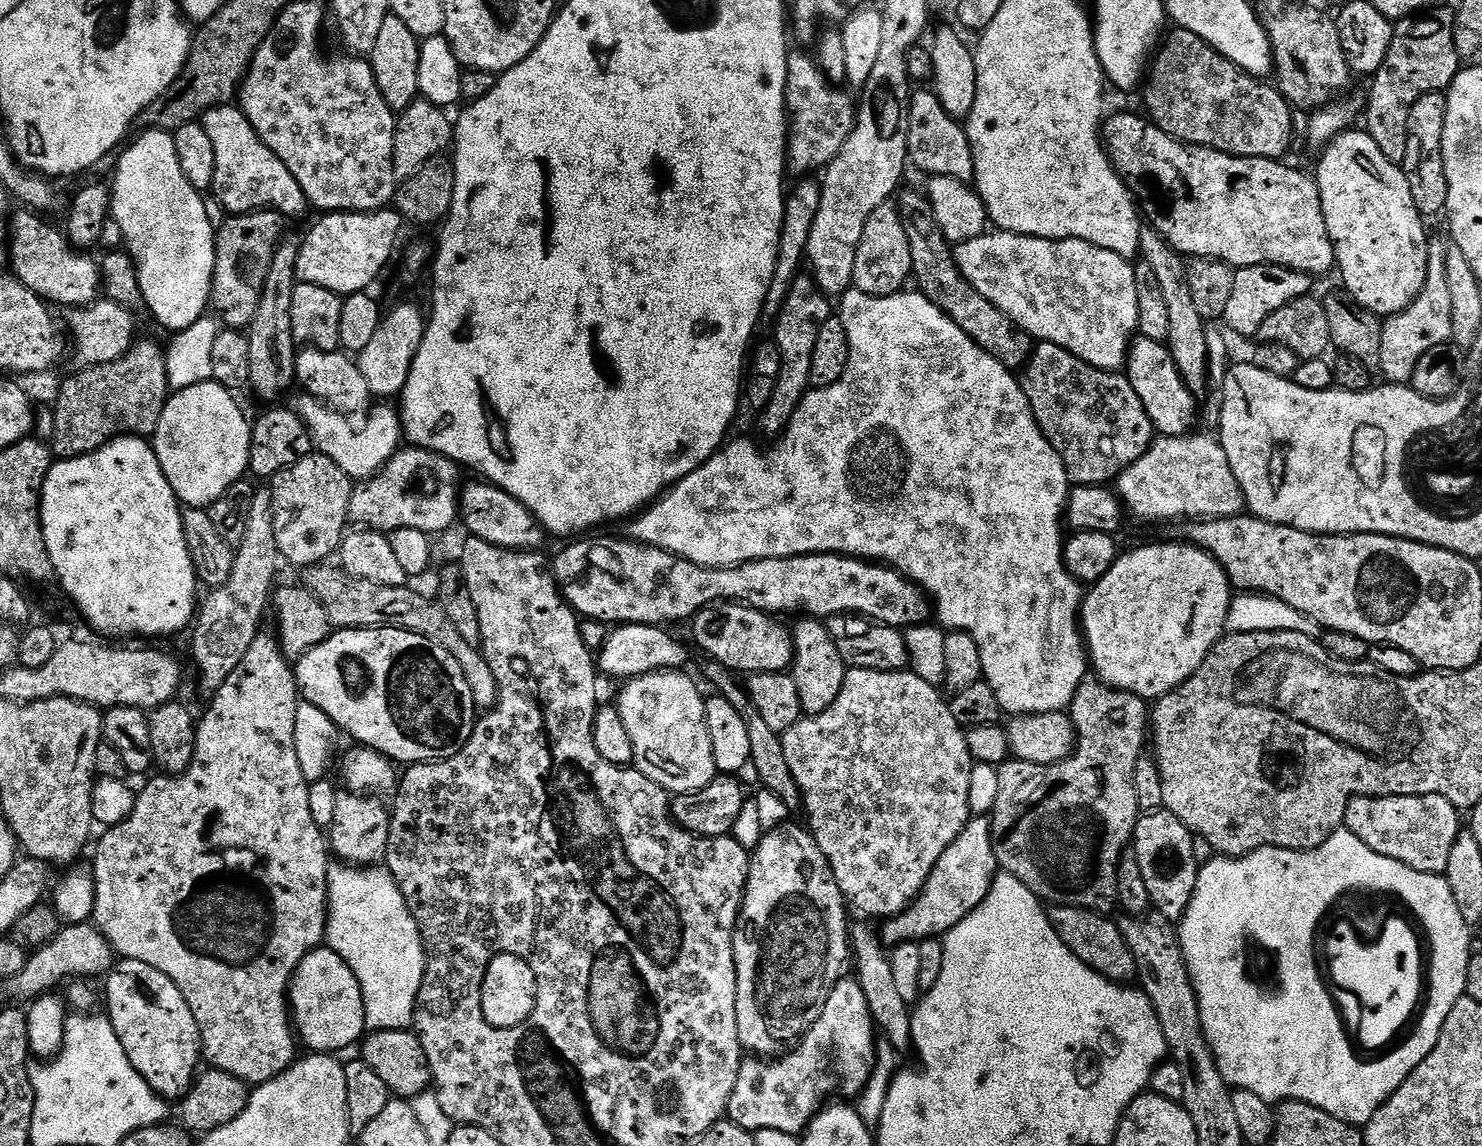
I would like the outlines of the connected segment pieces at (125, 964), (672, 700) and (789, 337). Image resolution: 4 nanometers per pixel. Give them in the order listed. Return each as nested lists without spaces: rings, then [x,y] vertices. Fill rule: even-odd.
[[[121,959],[112,971],[107,973],[107,980],[108,985],[104,988],[105,994],[108,995],[106,1015],[109,1022],[114,1026],[114,1034],[118,1034],[118,1042],[122,1042],[122,1050],[126,1050],[126,1058],[130,1058],[130,1066],[134,1066],[134,1070],[138,1070],[138,1074],[142,1074],[142,1078],[150,1086],[150,1090],[154,1090],[162,1099],[176,1102],[187,1096],[198,1075],[198,1069],[201,1067],[199,1064],[202,1064],[202,1049],[200,1047],[198,1022],[194,1022],[194,1014],[190,1014],[190,1006],[186,1006],[186,998],[182,998],[182,990],[178,990],[178,986],[174,986],[174,982],[170,982],[170,978],[166,978],[166,974],[162,974],[162,970],[154,970],[154,966],[146,966],[146,962],[134,962],[126,959]]]
[[[680,670],[670,672],[651,672],[645,676],[633,676],[631,680],[623,685],[624,688],[620,692],[620,701],[618,707],[622,714],[622,722],[626,722],[626,731],[630,734],[630,746],[634,746],[634,754],[632,755],[632,764],[642,773],[647,780],[654,782],[659,788],[666,789],[669,794],[683,794],[686,792],[697,792],[706,786],[710,786],[710,782],[716,779],[718,773],[716,763],[714,762],[714,746],[710,746],[710,730],[706,730],[706,710],[704,702],[706,699],[705,693],[700,693],[700,688],[688,676],[683,676],[685,673]]]
[[[811,275],[797,276],[790,286],[790,294],[786,294],[780,316],[774,322],[774,343],[782,354],[782,374],[778,374],[778,386],[774,386],[774,395],[770,397],[770,402],[759,413],[760,428],[766,435],[772,436],[771,438],[783,436],[790,418],[794,418],[794,410],[798,410],[802,398],[810,391],[814,342],[818,342],[818,330],[822,330],[822,326],[833,314],[833,301],[820,291]]]

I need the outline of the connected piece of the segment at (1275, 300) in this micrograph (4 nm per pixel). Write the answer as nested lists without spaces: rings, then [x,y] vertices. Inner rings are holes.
[[[1263,264],[1249,268],[1235,269],[1234,291],[1230,303],[1226,306],[1223,323],[1228,323],[1229,333],[1237,332],[1240,336],[1253,336],[1259,333],[1262,322],[1274,314],[1274,310],[1282,310],[1290,302],[1309,295],[1313,291],[1313,277],[1307,272],[1295,272],[1289,268],[1279,268],[1277,264]]]

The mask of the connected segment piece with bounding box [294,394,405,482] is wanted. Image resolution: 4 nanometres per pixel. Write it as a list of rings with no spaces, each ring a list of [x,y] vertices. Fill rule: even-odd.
[[[300,394],[296,404],[294,403],[294,411],[300,415],[302,422],[308,428],[313,449],[319,455],[330,458],[330,462],[334,462],[356,482],[370,480],[377,472],[383,470],[391,462],[392,457],[400,451],[402,441],[405,439],[401,413],[397,409],[395,412],[392,408],[375,408],[373,407],[363,414],[345,414],[336,411],[335,408],[329,408],[327,404],[307,394]]]

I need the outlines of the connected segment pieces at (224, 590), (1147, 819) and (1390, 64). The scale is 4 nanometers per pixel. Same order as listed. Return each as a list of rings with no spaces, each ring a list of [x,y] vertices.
[[[257,490],[254,494],[246,538],[235,553],[236,561],[234,570],[230,570],[230,578],[221,588],[211,589],[205,600],[203,597],[191,629],[192,656],[200,671],[200,684],[208,694],[218,691],[222,682],[226,682],[226,678],[238,670],[238,662],[242,662],[242,658],[246,658],[246,650],[250,650],[250,642],[261,635],[260,619],[264,611],[269,611],[273,599],[276,571],[282,565],[282,557],[274,538],[271,491]]]
[[[1167,810],[1149,812],[1136,821],[1134,851],[1142,870],[1146,891],[1150,894],[1152,908],[1166,919],[1179,922],[1194,898],[1194,886],[1201,866],[1194,858],[1192,832],[1174,814]]]
[[[1437,6],[1427,14],[1417,14],[1406,20],[1395,21],[1392,30],[1390,50],[1382,62],[1382,66],[1371,77],[1372,89],[1368,92],[1368,109],[1362,112],[1362,120],[1366,123],[1366,131],[1374,142],[1378,142],[1378,150],[1390,158],[1390,162],[1403,165],[1406,158],[1406,138],[1408,137],[1408,123],[1412,104],[1422,98],[1422,94],[1444,92],[1454,82],[1454,78],[1461,70],[1460,55],[1454,46],[1454,22],[1456,21],[1453,9]]]

